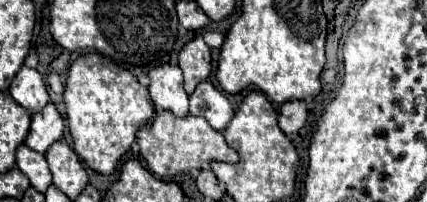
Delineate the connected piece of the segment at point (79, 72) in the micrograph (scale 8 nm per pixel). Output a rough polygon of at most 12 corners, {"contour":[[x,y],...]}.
{"contour":[[78,57],[64,103],[78,157],[112,175],[154,117],[146,87]]}

